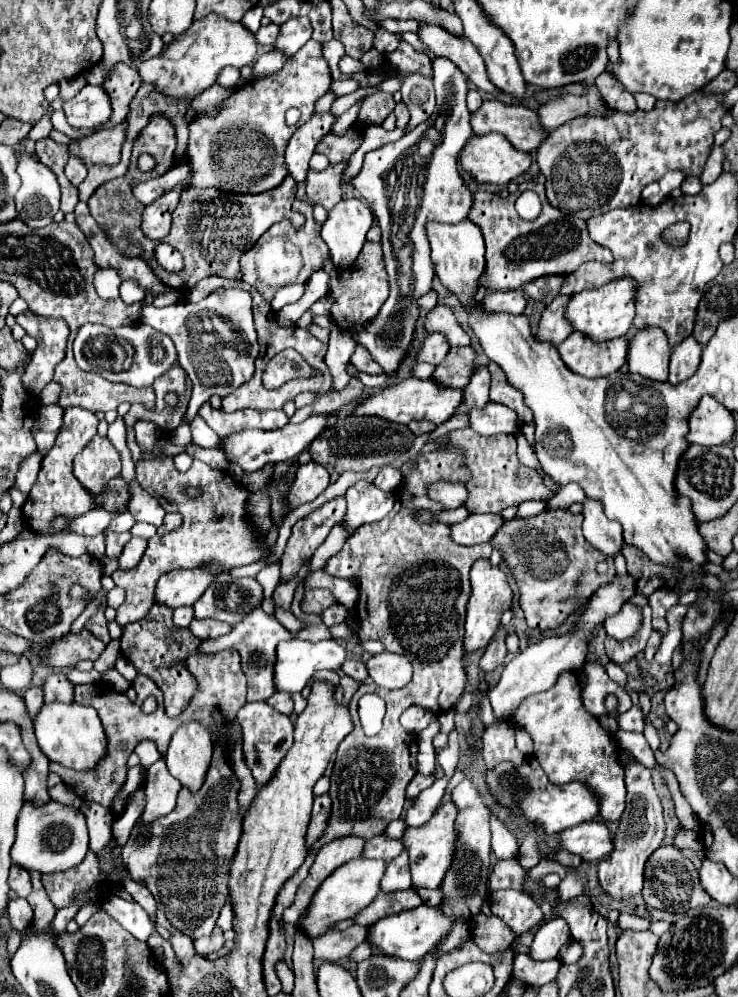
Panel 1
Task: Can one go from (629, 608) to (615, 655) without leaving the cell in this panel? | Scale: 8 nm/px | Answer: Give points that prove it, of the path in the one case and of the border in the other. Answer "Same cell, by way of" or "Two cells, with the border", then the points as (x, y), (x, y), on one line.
Two cells, with the border (607, 635), (618, 641), (623, 641), (637, 635), (641, 629), (641, 624), (643, 624), (641, 608)

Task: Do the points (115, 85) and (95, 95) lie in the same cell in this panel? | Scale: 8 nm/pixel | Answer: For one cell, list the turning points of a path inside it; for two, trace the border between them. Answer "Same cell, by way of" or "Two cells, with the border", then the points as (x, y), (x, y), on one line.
Two cells, with the border (95, 128), (99, 127), (102, 123), (108, 121), (112, 114), (110, 98), (108, 97), (107, 91), (104, 91), (104, 88), (101, 85)

